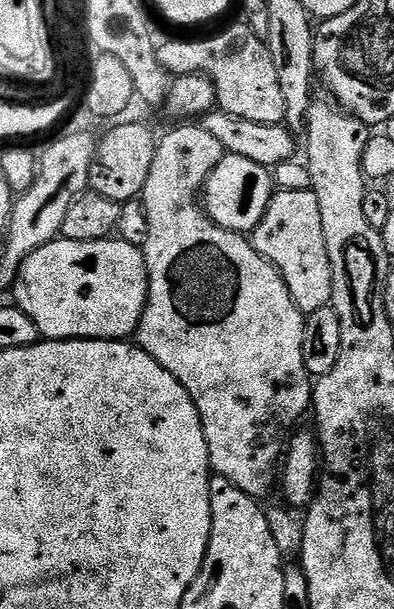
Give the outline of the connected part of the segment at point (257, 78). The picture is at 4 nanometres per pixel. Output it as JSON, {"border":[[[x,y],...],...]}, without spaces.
{"border":[[[245,25],[228,27],[221,35],[213,39],[168,39],[156,48],[156,59],[168,70],[169,76],[181,75],[207,75],[212,80],[216,90],[216,101],[219,110],[227,115],[242,117],[246,121],[258,121],[259,123],[285,122],[285,109],[281,86],[278,83],[277,70],[274,69],[273,58],[265,40],[259,39],[251,29]]]}

